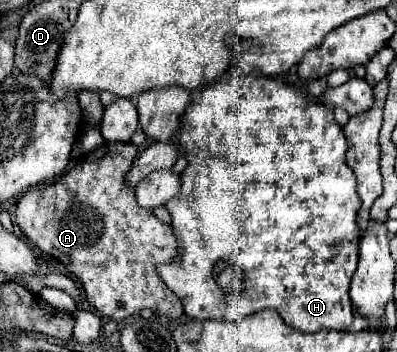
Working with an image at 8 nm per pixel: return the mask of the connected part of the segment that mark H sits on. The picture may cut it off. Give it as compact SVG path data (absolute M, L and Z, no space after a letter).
M231 66L219 80L209 84L201 91L201 100L191 102L181 120L179 146L185 150L187 168L181 174L181 192L165 208L171 214L171 228L179 240L178 254L173 264L157 266L159 276L165 284L179 296L183 310L187 316L195 320L241 320L253 312L275 308L281 318L295 330L301 332L317 332L321 328L343 330L353 322L353 306L349 300L349 284L357 270L357 242L361 238L361 230L357 226L357 214L361 202L355 192L353 170L345 164L347 138L341 126L333 118L333 110L323 106L321 102L305 96L301 90L263 76L259 70L251 70L249 74L241 72L237 66Z

